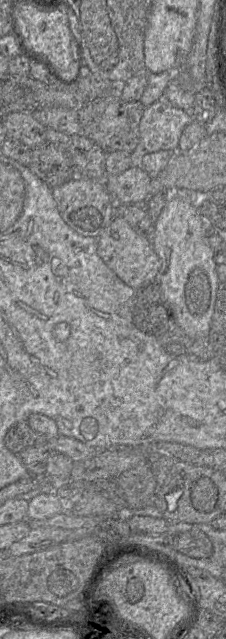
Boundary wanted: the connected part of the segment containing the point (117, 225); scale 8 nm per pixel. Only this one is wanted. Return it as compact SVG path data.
M116 215L97 237L97 254L123 283L133 289L156 281L161 266L152 244L136 233L125 219Z

